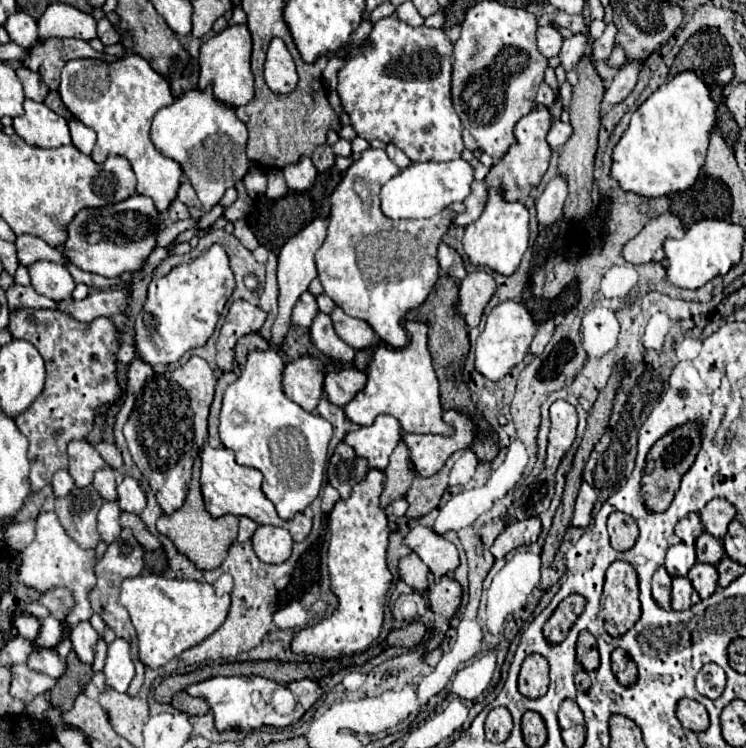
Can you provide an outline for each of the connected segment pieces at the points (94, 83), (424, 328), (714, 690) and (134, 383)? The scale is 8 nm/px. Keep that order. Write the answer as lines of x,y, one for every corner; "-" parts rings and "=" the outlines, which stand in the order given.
130,54
118,62
94,58
68,60
62,68
58,93
66,108
82,124
96,130
98,140
92,150
92,160
104,162
110,154
120,154
130,160
138,186
136,192
154,200
158,212
168,210
182,182
182,166
156,150
150,140
150,124
154,114
174,102
168,80
158,74
140,54
=
408,322
406,330
408,344
404,348
390,348
386,344
376,348
368,368
366,388
344,406
344,412
360,426
370,426
380,414
390,414
400,420
402,432
452,436
454,428
442,420
444,410
440,406
440,384
428,350
428,324
=
706,664
696,674
696,690
706,698
718,698
724,692
726,686
726,674
716,664
=
134,358
128,370
128,392
138,392
152,374
154,368
148,362
144,362
142,358

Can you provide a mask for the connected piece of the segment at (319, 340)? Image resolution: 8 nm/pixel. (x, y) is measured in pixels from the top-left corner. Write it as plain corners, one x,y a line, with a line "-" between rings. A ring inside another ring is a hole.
318,314
316,316
316,320
312,322
312,326
310,326
310,338
312,338
312,342
314,342
314,346
322,352
322,354
326,354
328,358
332,358
332,360
336,360
336,362
342,362
342,364
346,364
346,362
352,362
352,358
354,358
354,350
346,344
346,342
342,342
342,338
336,334
336,330
334,330
334,324
332,324
332,318
328,316
328,314

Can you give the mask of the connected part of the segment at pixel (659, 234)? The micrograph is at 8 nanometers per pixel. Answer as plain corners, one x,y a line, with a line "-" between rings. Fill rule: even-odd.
662,214
650,220
644,230
632,238
626,246
622,256
630,264
648,264
648,262
662,262
664,260
664,240
666,238
682,238
686,234
684,224
674,214

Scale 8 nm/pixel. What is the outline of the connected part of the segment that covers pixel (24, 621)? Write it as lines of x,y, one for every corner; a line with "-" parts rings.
18,612
14,616
14,626
20,636
24,636
26,640
32,640
32,642
40,634
40,620
34,618
32,614
26,614
26,612

